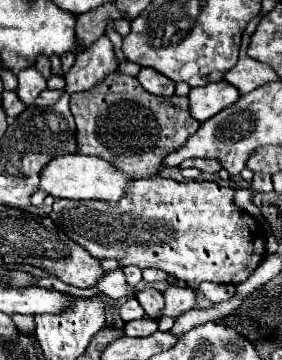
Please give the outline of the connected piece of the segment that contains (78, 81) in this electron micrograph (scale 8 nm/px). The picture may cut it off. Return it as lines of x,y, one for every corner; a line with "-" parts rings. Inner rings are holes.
101,36
95,44
77,54
73,68
65,74
65,92
75,94
91,90
103,82
107,74
115,72
117,66
119,64
115,60
111,40
107,36

